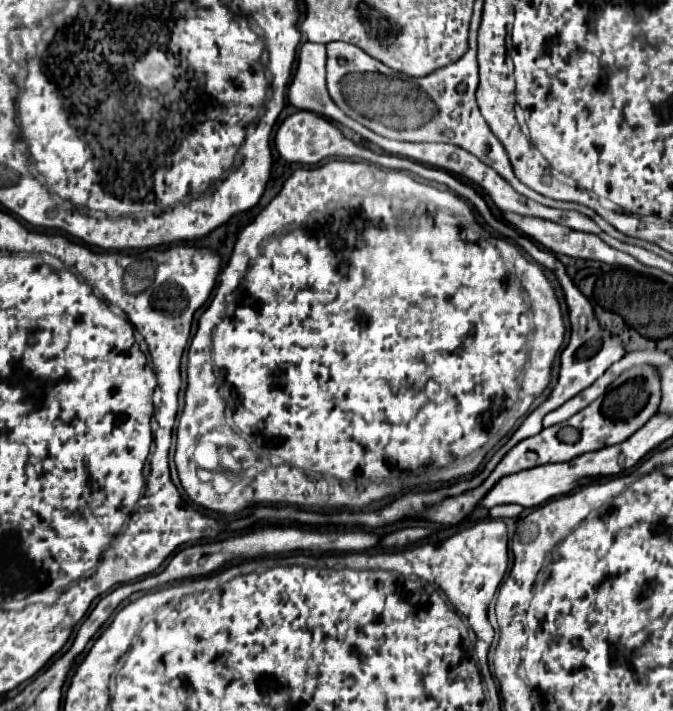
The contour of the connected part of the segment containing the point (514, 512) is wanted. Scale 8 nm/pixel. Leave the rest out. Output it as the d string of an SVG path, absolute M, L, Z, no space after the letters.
M502 504L490 508L490 518L516 518L524 508L518 504Z

